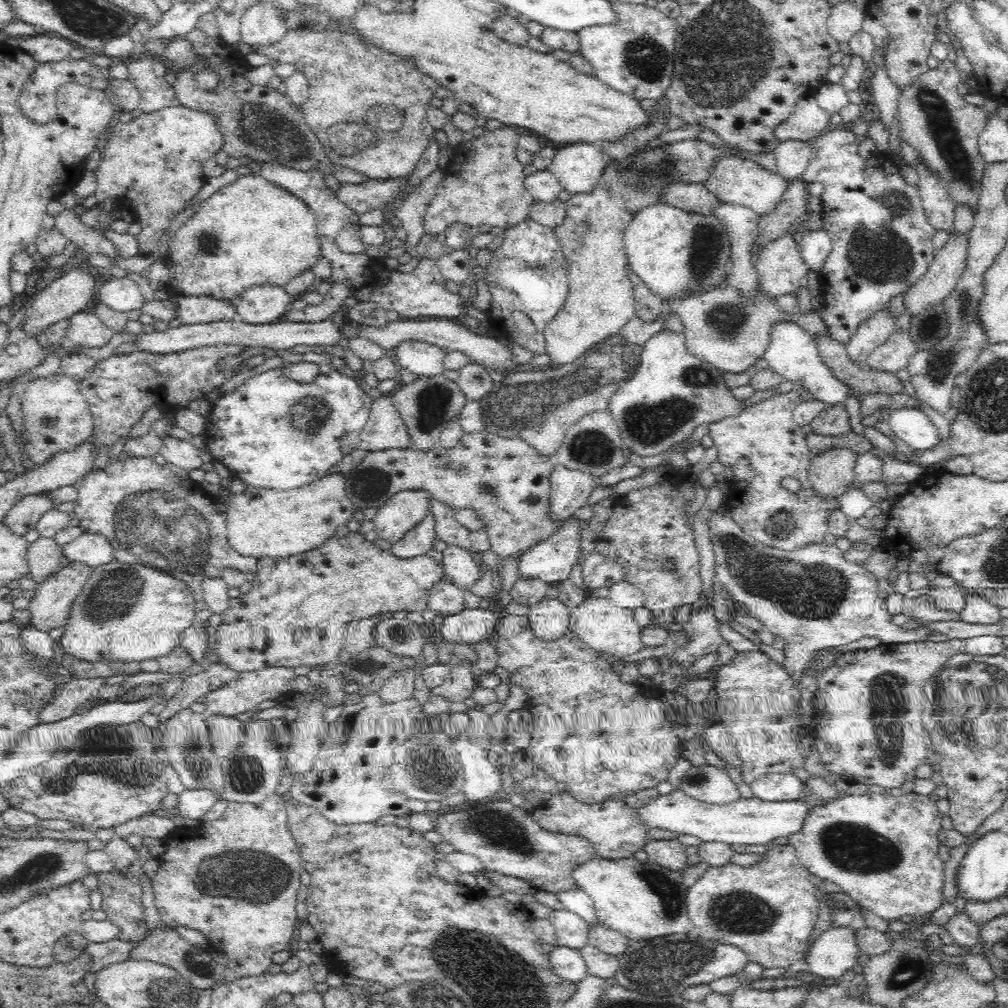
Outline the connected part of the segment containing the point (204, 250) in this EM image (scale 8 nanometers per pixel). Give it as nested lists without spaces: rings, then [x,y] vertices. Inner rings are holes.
[[[246,174],[240,176],[216,190],[210,198],[204,201],[197,212],[194,212],[186,223],[183,223],[175,232],[173,242],[170,245],[170,252],[166,258],[169,268],[169,284],[172,288],[184,296],[190,295],[208,295],[214,298],[222,299],[228,302],[236,302],[241,297],[242,292],[248,288],[258,286],[258,284],[276,284],[284,287],[290,280],[294,279],[302,272],[310,271],[318,262],[318,256],[321,255],[319,245],[319,236],[317,235],[317,221],[315,213],[294,194],[291,194],[288,189],[281,188],[272,182],[263,178],[260,174]]]

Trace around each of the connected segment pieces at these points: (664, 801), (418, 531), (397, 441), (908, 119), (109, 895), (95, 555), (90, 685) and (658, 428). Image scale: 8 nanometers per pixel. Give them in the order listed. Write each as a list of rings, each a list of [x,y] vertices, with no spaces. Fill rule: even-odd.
[[[674,788],[669,794],[658,795],[649,803],[636,807],[635,815],[645,826],[668,830],[674,834],[690,834],[696,836],[702,843],[722,842],[734,846],[752,846],[752,844],[764,844],[769,846],[770,842],[780,836],[788,836],[796,832],[802,826],[806,811],[810,806],[802,801],[790,802],[762,802],[756,797],[744,799],[743,797],[734,804],[708,804],[700,802],[679,788]]]
[[[428,514],[420,524],[402,537],[400,542],[392,544],[389,553],[400,560],[408,560],[431,550],[435,538],[435,520],[431,514]]]
[[[383,395],[371,404],[369,420],[362,430],[358,448],[366,448],[369,452],[380,452],[390,449],[409,448],[411,440],[400,414],[394,408],[390,395]]]
[[[947,58],[938,61],[937,66],[929,67],[926,72],[919,74],[915,79],[899,88],[893,120],[900,130],[900,141],[914,148],[918,155],[918,161],[932,175],[942,179],[943,183],[946,184],[946,193],[948,193],[954,206],[970,209],[972,216],[976,216],[979,214],[981,184],[987,168],[987,163],[979,152],[979,135],[986,126],[987,118],[980,107],[968,103],[960,97],[959,81],[960,74],[953,62]]]
[[[141,845],[136,849],[136,858],[128,866],[127,871],[120,871],[115,868],[110,872],[94,873],[98,886],[97,890],[102,897],[100,910],[104,912],[105,919],[118,929],[118,934],[115,939],[121,940],[122,942],[138,942],[148,932],[142,914],[143,886],[140,878],[144,875],[142,865],[152,857],[148,854],[146,847]]]
[[[80,533],[76,540],[63,546],[63,554],[70,561],[82,562],[92,568],[115,559],[110,541],[100,533]]]
[[[80,678],[60,685],[60,695],[40,712],[40,721],[56,722],[72,716],[79,706],[90,699],[97,699],[106,684],[106,678]]]
[[[662,328],[641,347],[641,361],[630,377],[610,398],[608,413],[616,421],[629,452],[654,456],[684,442],[697,426],[739,418],[747,406],[736,399],[724,380],[726,372],[691,355],[684,332]]]

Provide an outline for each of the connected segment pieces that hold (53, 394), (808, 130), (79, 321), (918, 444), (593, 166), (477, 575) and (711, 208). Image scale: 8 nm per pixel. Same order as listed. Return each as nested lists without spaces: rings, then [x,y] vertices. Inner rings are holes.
[[[57,372],[47,378],[28,382],[20,391],[24,427],[31,437],[23,452],[28,454],[32,463],[44,462],[55,452],[70,449],[93,434],[94,424],[89,404],[81,393],[78,379],[73,375]]]
[[[812,96],[802,97],[784,123],[774,128],[774,137],[779,144],[788,140],[810,142],[831,127],[829,117]]]
[[[89,309],[73,314],[69,320],[67,336],[72,344],[102,348],[113,336],[113,332]]]
[[[917,408],[892,410],[887,423],[895,438],[900,438],[913,450],[926,450],[939,444],[934,423]]]
[[[574,143],[558,147],[549,172],[571,194],[590,192],[606,166],[599,144]]]
[[[449,545],[443,552],[443,572],[462,592],[473,588],[478,580],[482,580],[483,574],[483,570],[472,559],[470,551]]]
[[[675,183],[667,187],[666,205],[673,205],[690,213],[698,215],[713,215],[723,203],[712,195],[704,186],[698,183]]]

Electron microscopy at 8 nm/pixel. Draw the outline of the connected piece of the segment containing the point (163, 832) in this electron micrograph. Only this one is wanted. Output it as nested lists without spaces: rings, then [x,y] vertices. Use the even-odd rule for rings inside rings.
[[[144,815],[143,817],[126,821],[124,824],[114,827],[115,836],[126,839],[134,832],[141,837],[163,839],[169,832],[174,830],[174,823],[168,817]]]

